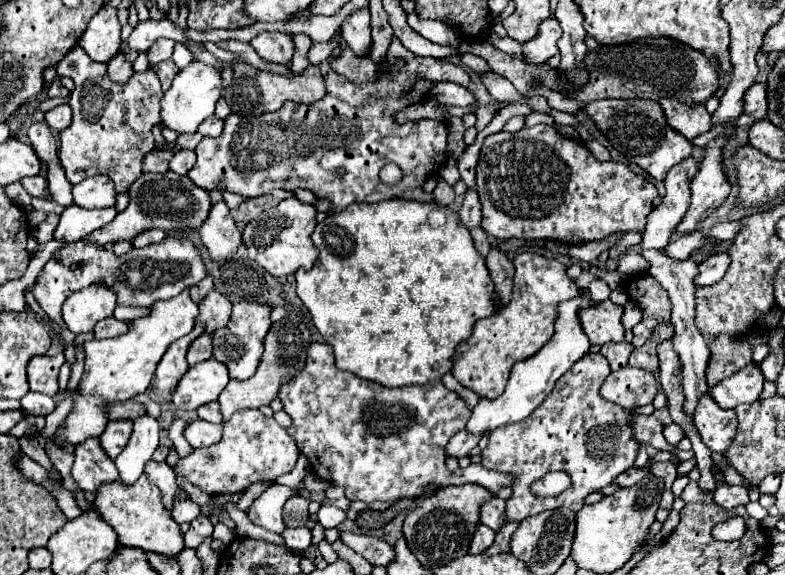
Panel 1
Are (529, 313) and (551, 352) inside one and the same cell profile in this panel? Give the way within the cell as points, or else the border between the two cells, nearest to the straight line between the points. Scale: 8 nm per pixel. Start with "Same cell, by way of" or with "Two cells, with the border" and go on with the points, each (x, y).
Two cells, with the border (524, 360), (533, 356), (533, 354), (536, 354), (553, 337), (556, 315), (558, 315), (558, 311), (556, 311), (556, 309), (558, 308)

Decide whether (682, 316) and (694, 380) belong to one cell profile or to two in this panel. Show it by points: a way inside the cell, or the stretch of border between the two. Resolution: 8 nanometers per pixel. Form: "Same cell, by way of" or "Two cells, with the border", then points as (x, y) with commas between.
Same cell, by way of (688, 322), (690, 374)

